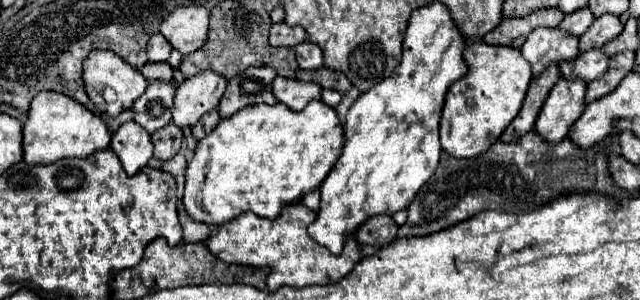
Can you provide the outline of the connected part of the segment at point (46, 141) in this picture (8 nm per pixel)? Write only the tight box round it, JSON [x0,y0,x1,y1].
[23,92,111,164]

